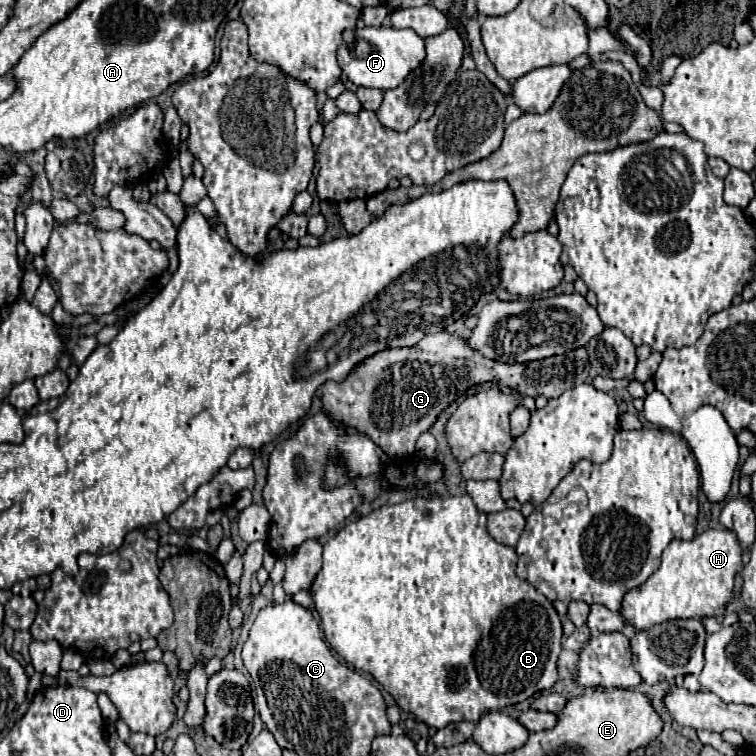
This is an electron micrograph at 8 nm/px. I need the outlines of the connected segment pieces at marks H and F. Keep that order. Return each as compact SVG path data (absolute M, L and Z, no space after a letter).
M706 530L690 542L674 540L662 552L660 568L638 588L630 590L620 614L634 632L650 630L656 624L674 618L720 618L726 606L742 588L742 550L730 530Z
M366 26L354 32L346 32L342 38L342 46L338 50L338 62L342 72L356 86L392 90L404 82L404 78L416 70L426 60L426 44L424 40L410 28L396 30L384 26Z

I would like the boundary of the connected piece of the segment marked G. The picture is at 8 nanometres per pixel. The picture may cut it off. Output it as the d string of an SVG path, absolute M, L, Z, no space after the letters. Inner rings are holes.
M438 332L422 338L422 342L412 348L382 350L366 358L366 362L358 364L352 370L346 382L326 382L322 386L322 404L330 418L356 426L368 438L380 442L380 448L386 454L404 458L414 454L418 436L422 432L428 432L438 416L478 382L508 386L522 396L536 398L544 394L546 398L558 398L564 390L574 388L578 382L584 384L588 370L590 362L584 348L572 350L568 356L560 354L524 364L504 364L482 356L456 334ZM356 382L360 384L360 390L354 388Z

